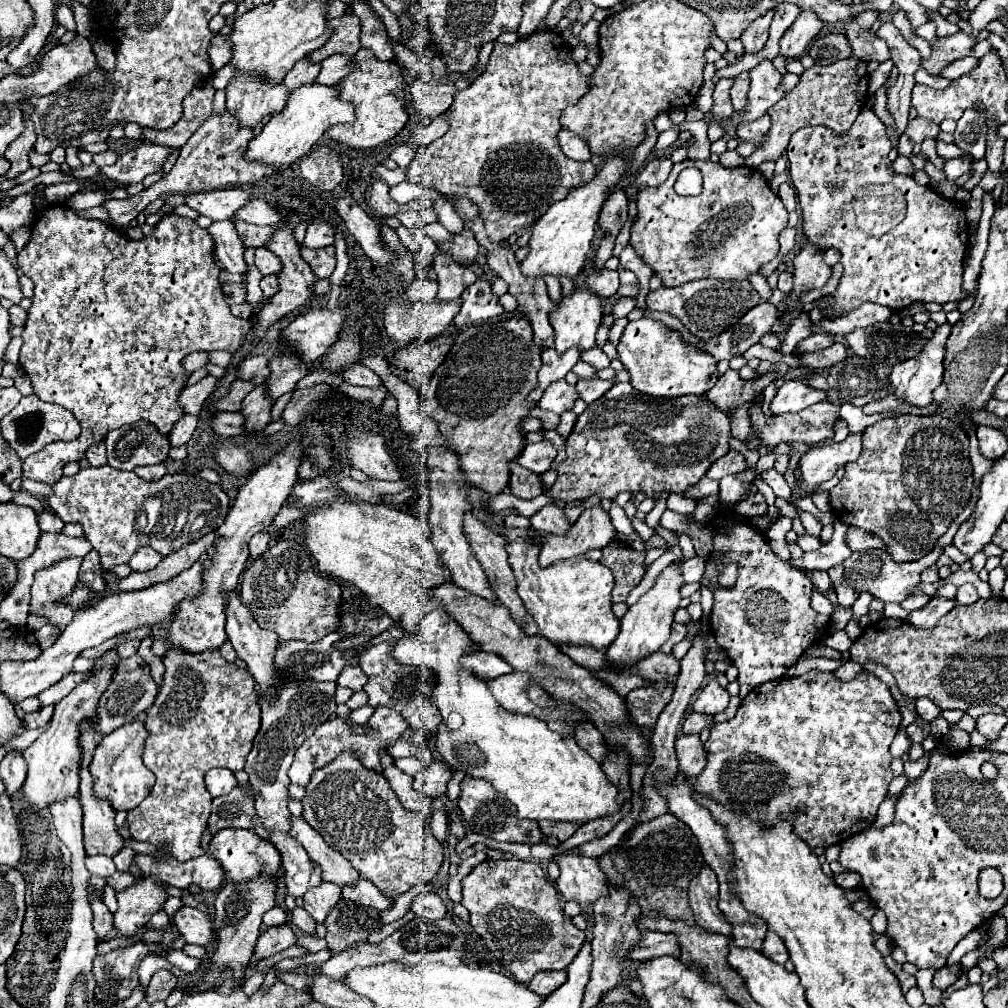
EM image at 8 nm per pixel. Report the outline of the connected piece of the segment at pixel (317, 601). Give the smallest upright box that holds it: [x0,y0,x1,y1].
[242,538,340,642]

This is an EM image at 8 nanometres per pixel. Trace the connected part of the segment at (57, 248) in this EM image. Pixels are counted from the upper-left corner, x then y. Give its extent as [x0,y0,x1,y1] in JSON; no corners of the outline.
[18,206,252,484]

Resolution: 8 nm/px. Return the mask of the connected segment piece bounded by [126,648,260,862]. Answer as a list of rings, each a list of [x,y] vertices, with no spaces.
[[[168,648],[162,658],[166,672],[160,682],[160,692],[152,708],[146,710],[148,738],[144,746],[144,764],[154,772],[156,784],[148,798],[144,798],[136,808],[128,810],[126,824],[134,840],[142,840],[154,846],[164,846],[164,850],[180,862],[202,856],[200,838],[206,830],[206,820],[210,816],[212,796],[204,784],[204,772],[212,768],[229,768],[233,772],[244,769],[252,740],[260,728],[260,704],[254,692],[254,680],[236,664],[228,664],[218,650],[208,652],[180,652],[180,648]]]

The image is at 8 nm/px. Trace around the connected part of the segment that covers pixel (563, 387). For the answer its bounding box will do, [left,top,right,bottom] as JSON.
[538,380,578,414]

